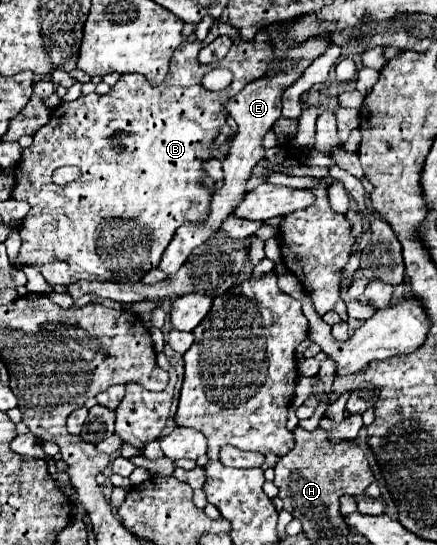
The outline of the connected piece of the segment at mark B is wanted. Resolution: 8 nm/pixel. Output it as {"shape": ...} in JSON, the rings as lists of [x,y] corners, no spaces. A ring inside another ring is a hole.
{"shape":[[[216,21],[202,43],[182,43],[174,51],[168,77],[162,85],[150,85],[142,74],[122,75],[108,95],[90,93],[56,107],[52,119],[34,135],[34,145],[22,151],[22,161],[16,167],[20,169],[16,199],[32,205],[30,213],[22,219],[22,263],[36,267],[50,285],[70,285],[80,279],[138,283],[150,269],[158,267],[176,229],[184,223],[204,223],[208,215],[210,189],[200,183],[204,177],[202,163],[210,159],[210,147],[218,137],[220,125],[226,123],[228,113],[224,103],[242,91],[246,83],[260,79],[272,59],[274,51],[266,29],[252,41],[242,41],[236,29]],[[220,35],[232,39],[228,55],[212,65],[202,65],[198,61],[200,49]],[[214,67],[228,67],[234,73],[234,81],[228,89],[212,93],[202,87],[204,73]],[[116,145],[122,145],[124,151],[116,153]],[[78,161],[84,161],[84,173],[78,181],[62,187],[52,181],[52,173],[58,167],[78,165]]]}

